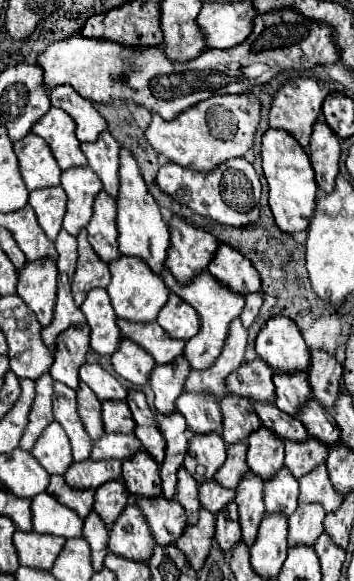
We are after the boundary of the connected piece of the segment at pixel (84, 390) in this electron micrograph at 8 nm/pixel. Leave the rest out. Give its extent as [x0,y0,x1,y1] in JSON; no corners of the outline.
[77,383,105,441]

